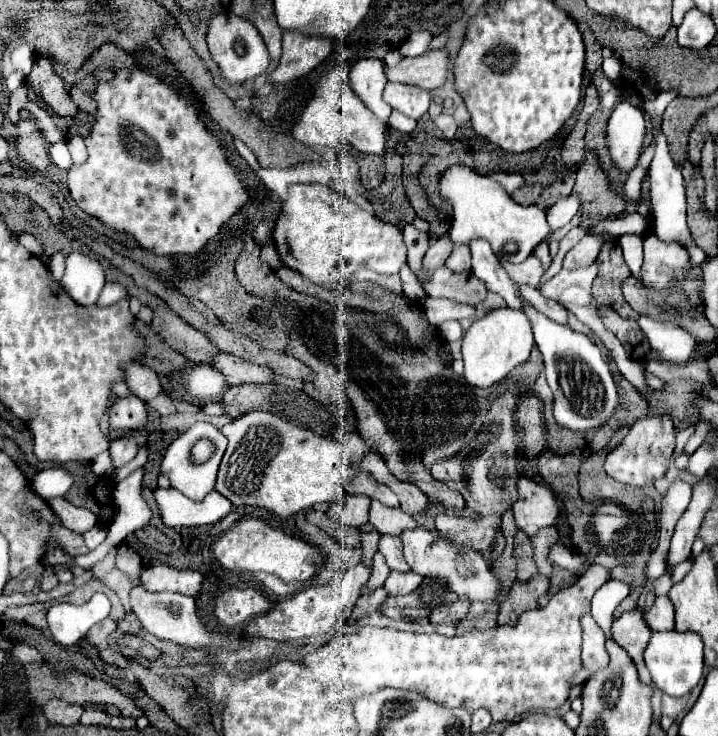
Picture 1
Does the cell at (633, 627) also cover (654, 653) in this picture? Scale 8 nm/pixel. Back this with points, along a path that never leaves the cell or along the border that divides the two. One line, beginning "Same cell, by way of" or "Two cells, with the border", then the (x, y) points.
Two cells, with the border (652, 632), (651, 639), (649, 640), (649, 643), (647, 644), (647, 647), (644, 651), (644, 661), (652, 678), (652, 685)

